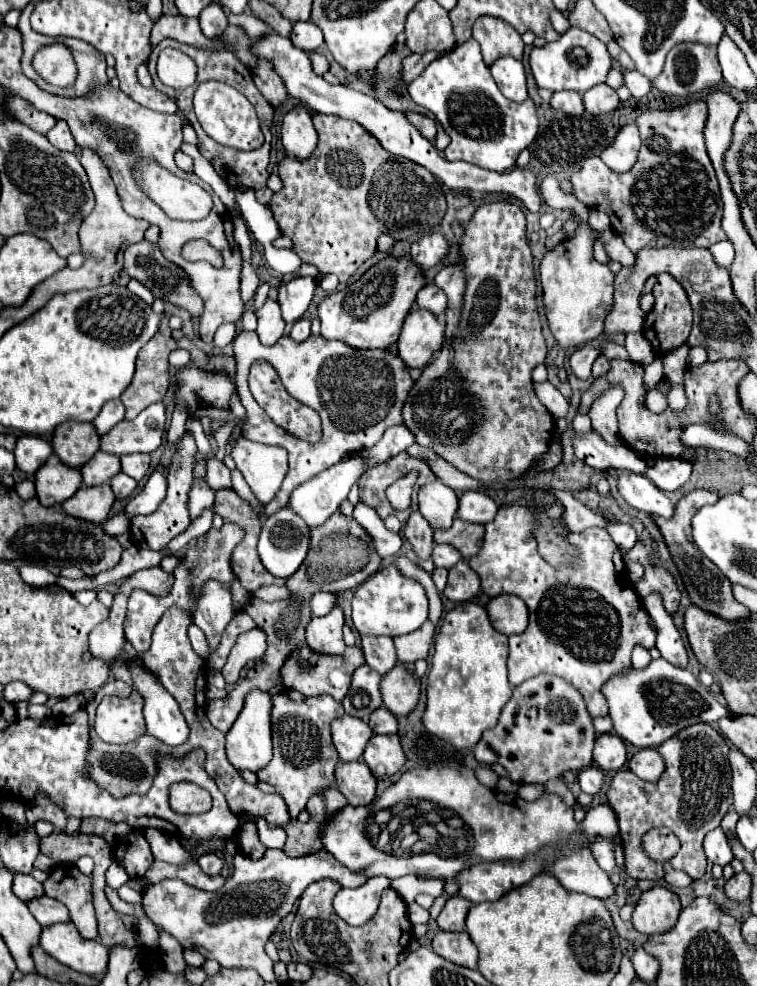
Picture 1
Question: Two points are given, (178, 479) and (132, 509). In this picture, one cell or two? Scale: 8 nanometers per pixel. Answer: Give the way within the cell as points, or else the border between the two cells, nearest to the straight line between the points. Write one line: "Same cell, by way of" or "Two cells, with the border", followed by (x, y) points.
Two cells, with the border (130, 517), (152, 514), (159, 508), (160, 503), (163, 502), (167, 495), (167, 477)

